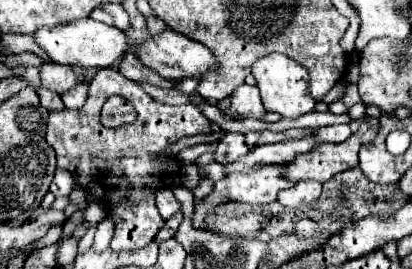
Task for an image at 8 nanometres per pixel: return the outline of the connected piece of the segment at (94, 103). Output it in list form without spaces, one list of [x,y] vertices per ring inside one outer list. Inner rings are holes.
[[[102,68],[96,72],[88,88],[88,100],[80,110],[50,112],[46,126],[46,142],[54,148],[58,168],[68,170],[92,196],[102,202],[108,216],[114,220],[114,238],[110,248],[116,252],[134,252],[154,240],[156,232],[164,226],[164,220],[154,204],[156,192],[166,186],[174,186],[174,178],[180,176],[180,168],[168,168],[166,162],[176,158],[168,156],[168,144],[178,142],[182,136],[210,134],[210,122],[202,110],[194,104],[170,106],[154,102],[136,82],[124,78],[114,68]],[[110,96],[122,96],[134,104],[136,122],[120,128],[104,128],[100,124],[100,108]]]

